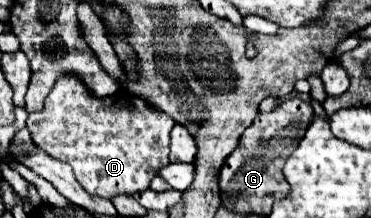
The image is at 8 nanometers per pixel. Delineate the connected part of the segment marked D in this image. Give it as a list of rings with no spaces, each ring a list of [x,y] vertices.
[[[63,73],[47,95],[43,111],[29,113],[27,117],[27,129],[31,131],[33,143],[47,155],[69,163],[81,187],[103,199],[113,199],[117,193],[135,195],[149,187],[155,173],[169,163],[169,131],[173,125],[175,123],[169,119],[169,115],[155,111],[155,107],[129,91],[121,89],[111,97],[93,97],[89,89],[85,89],[85,83],[73,73]]]

